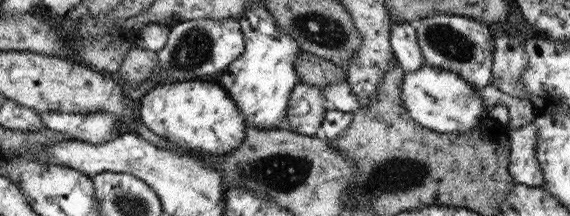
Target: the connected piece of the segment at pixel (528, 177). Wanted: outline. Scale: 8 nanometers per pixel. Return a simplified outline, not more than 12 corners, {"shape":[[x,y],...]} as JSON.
{"shape":[[535,118],[509,132],[509,172],[540,187]]}

